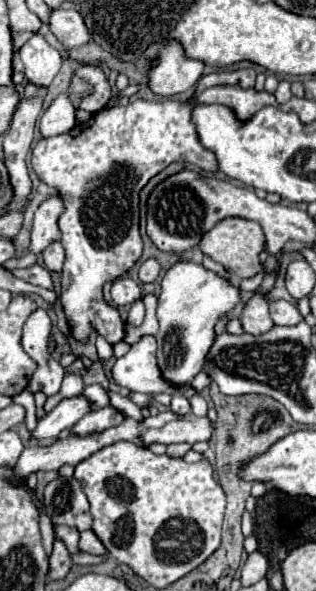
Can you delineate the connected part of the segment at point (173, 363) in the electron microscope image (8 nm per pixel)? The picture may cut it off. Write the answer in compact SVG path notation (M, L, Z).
M176 262L162 278L158 296L158 366L172 384L188 384L204 368L216 332L214 326L240 302L240 286L196 262Z

